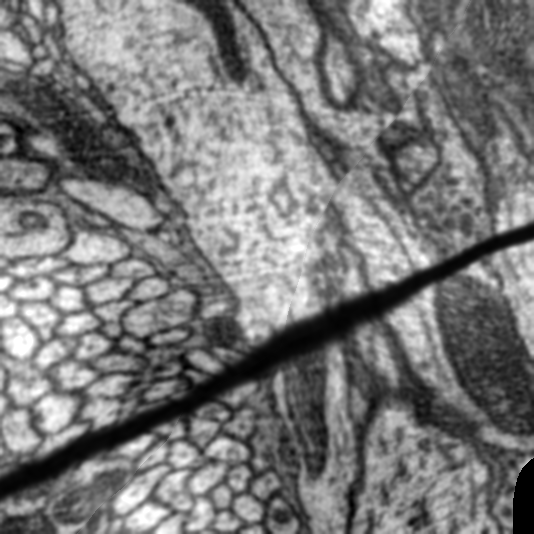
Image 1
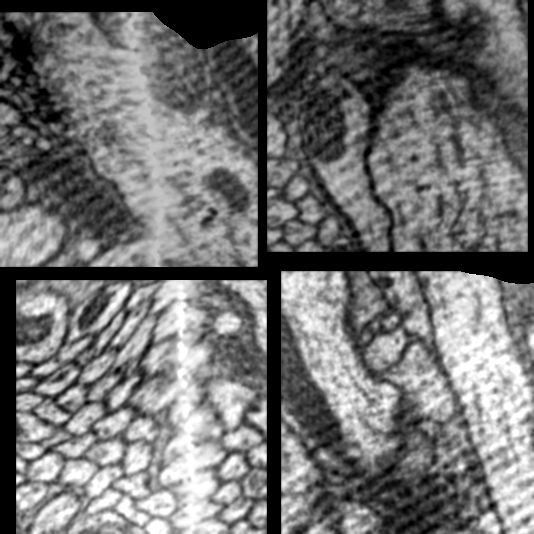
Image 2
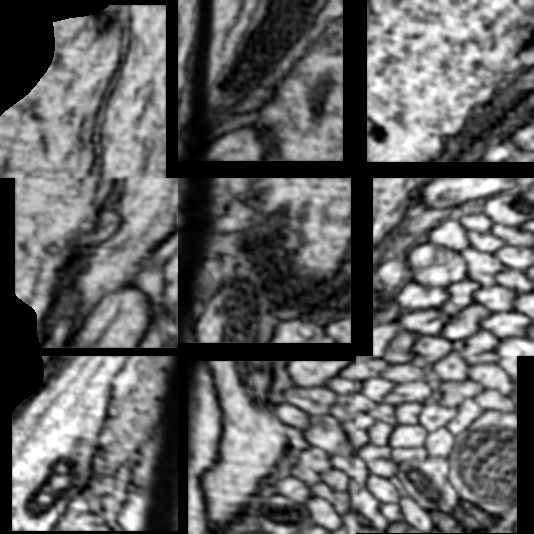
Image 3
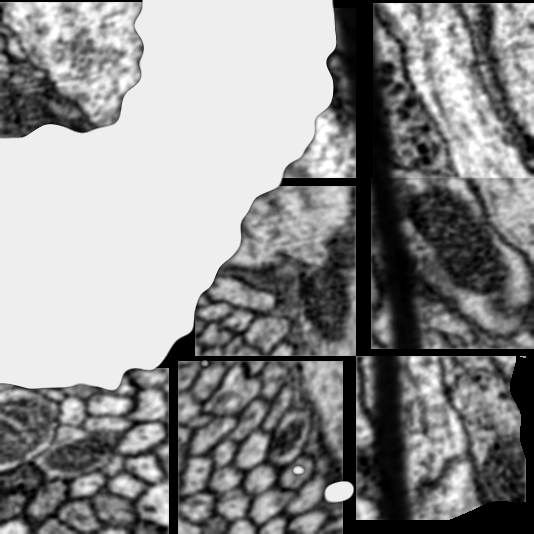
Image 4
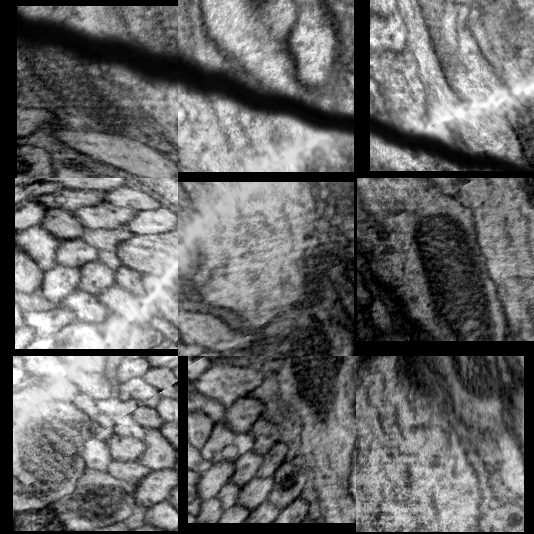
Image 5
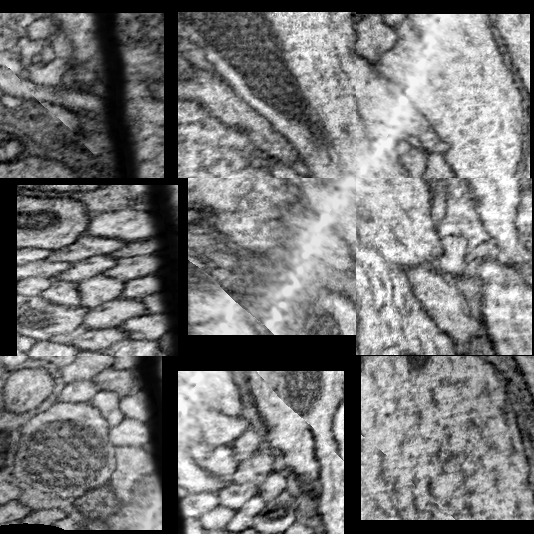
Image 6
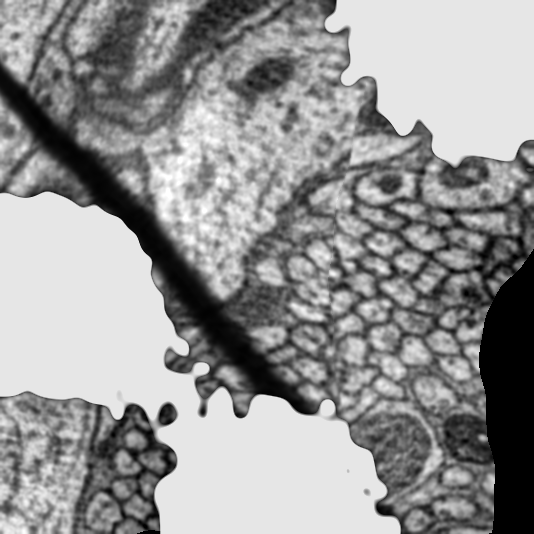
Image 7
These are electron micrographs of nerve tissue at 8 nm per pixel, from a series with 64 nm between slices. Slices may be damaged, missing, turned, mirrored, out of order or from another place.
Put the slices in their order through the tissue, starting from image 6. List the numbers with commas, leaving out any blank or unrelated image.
6, 3, 2, 7, 4, 5, 1

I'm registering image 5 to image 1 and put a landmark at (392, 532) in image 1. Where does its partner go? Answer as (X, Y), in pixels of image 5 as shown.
(375, 504)

